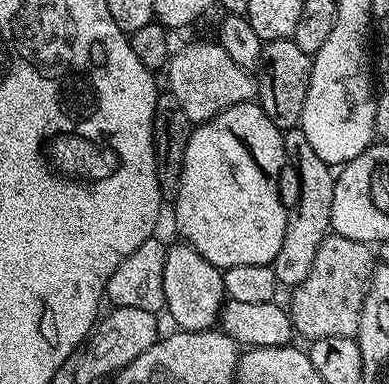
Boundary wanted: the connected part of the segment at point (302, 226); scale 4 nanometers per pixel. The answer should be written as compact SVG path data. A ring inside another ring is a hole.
M301 127L285 129L282 137L289 167L298 171L298 213L291 215L286 222L284 242L280 242L280 254L276 254L272 265L279 285L293 286L308 274L312 258L316 256L318 243L331 231L332 194L334 193L335 173L331 165L325 164L312 150L308 138Z

